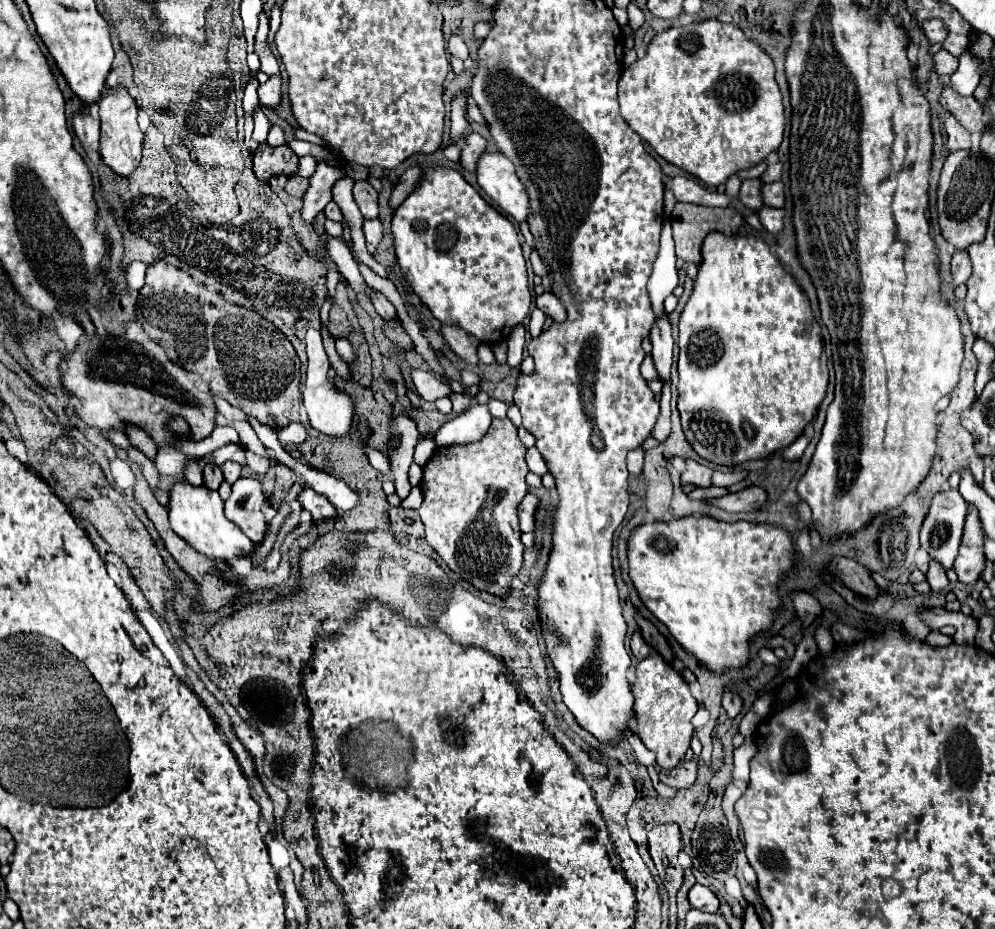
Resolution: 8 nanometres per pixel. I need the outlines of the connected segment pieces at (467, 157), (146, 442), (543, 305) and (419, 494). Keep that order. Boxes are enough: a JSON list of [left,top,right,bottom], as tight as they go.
[[460,132,486,172],[126,426,156,460],[536,292,566,322],[401,487,423,510]]

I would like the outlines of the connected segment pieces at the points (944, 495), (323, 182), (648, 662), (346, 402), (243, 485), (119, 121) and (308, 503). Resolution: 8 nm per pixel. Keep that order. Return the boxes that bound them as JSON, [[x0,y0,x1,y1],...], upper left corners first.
[[920,490,966,570],[300,162,346,224],[632,652,698,768],[302,328,354,436],[224,476,268,544],[100,86,144,176],[298,488,338,522]]

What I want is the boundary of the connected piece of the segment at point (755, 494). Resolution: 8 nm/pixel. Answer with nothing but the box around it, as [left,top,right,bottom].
[706,486,766,512]

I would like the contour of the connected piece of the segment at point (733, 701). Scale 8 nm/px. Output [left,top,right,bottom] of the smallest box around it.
[722,690,742,718]

